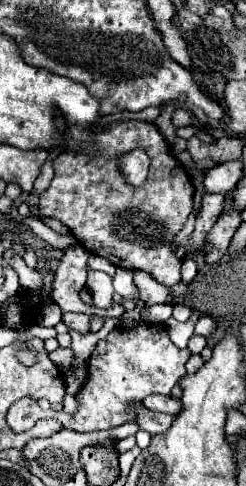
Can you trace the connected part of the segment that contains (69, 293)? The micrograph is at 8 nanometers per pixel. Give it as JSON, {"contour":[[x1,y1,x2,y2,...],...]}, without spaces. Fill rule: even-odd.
{"contour":[[75,244,73,248,65,250,55,270,55,282,49,296,53,298,55,304,59,304,63,312,85,312,90,316,97,315,104,318,122,316,125,309,119,303,113,303,110,308,103,309,81,302,79,290,83,288,83,282,87,278,87,258,89,252,81,244]]}

